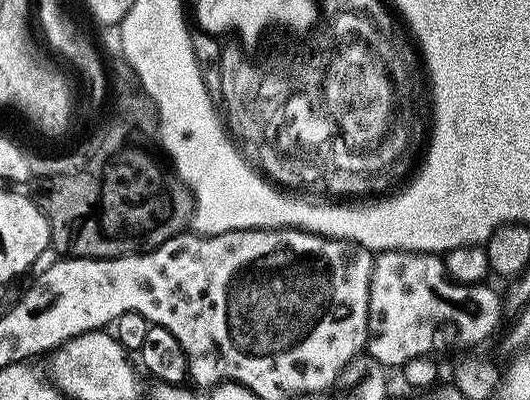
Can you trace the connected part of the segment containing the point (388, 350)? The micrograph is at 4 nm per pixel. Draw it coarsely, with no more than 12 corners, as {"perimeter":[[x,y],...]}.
{"perimeter":[[382,251],[368,353],[385,367],[466,349],[504,301],[441,256]]}

